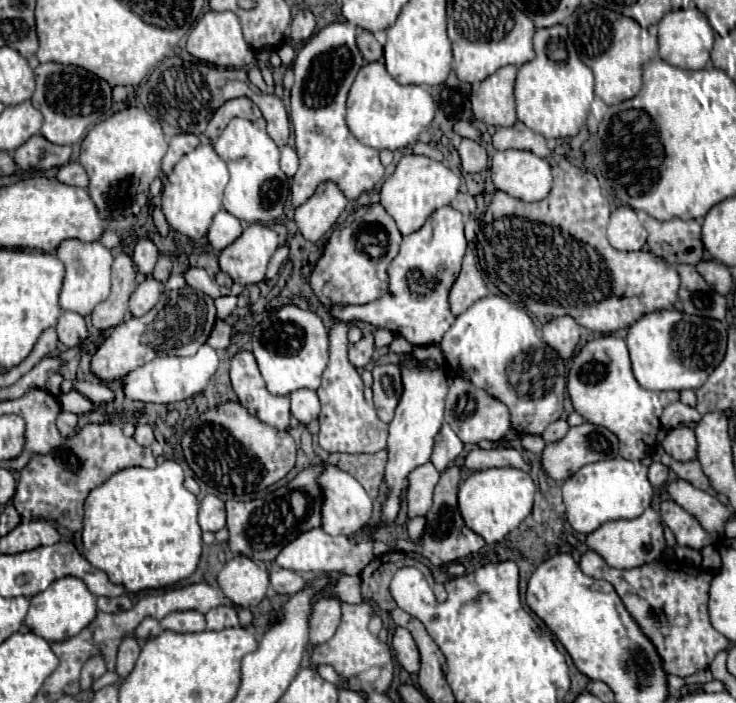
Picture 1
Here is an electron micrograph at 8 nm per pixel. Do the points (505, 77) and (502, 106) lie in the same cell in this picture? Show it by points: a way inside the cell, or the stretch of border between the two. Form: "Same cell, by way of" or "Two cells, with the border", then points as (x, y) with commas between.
Same cell, by way of (505, 92)

